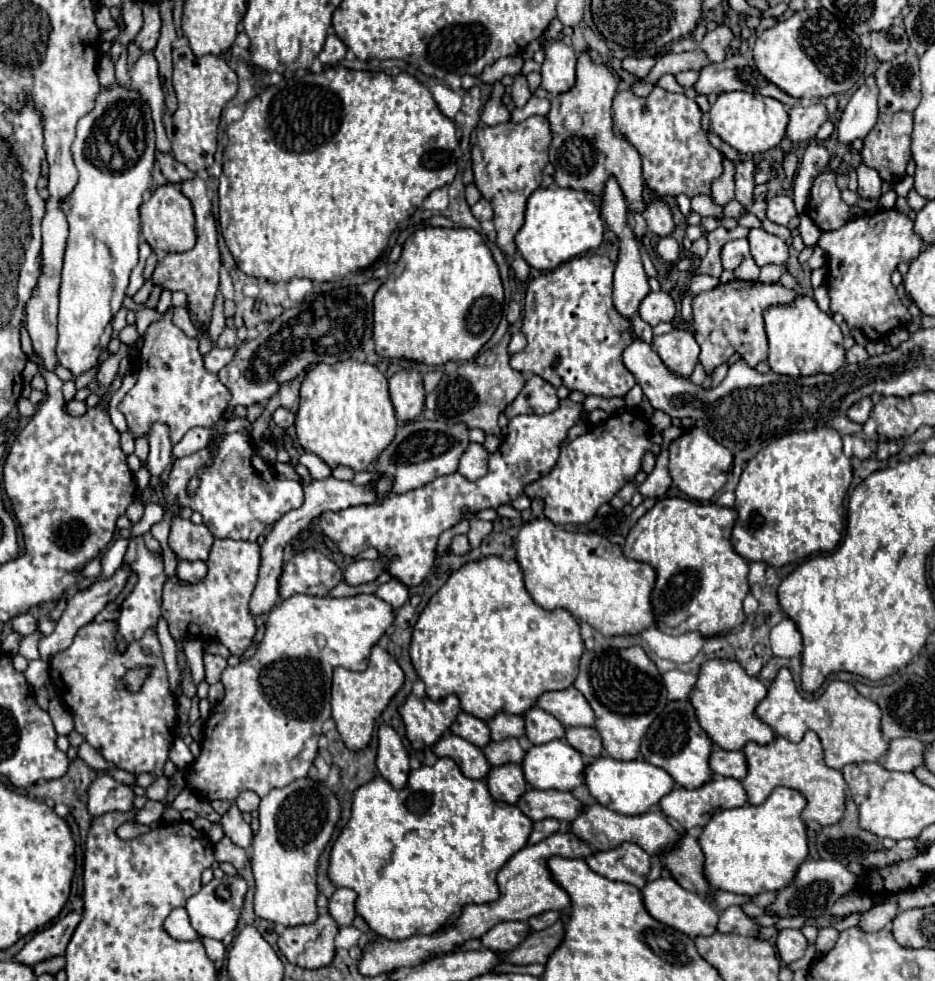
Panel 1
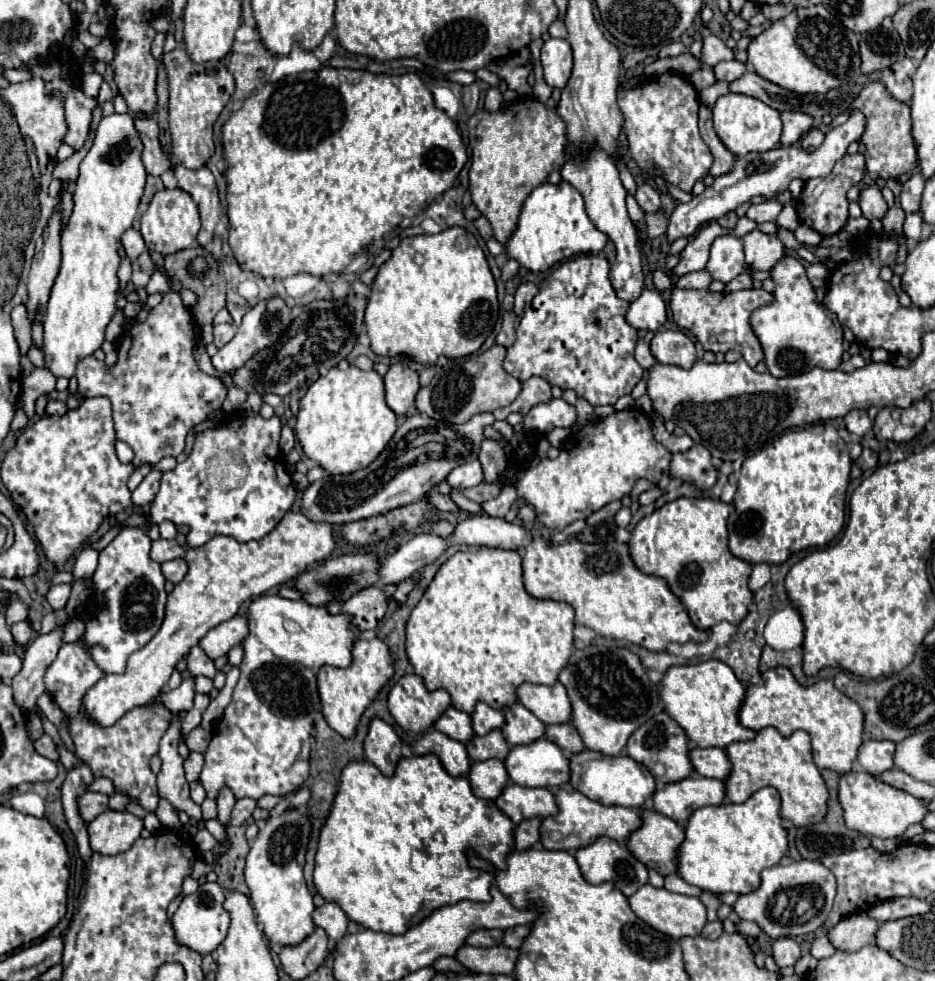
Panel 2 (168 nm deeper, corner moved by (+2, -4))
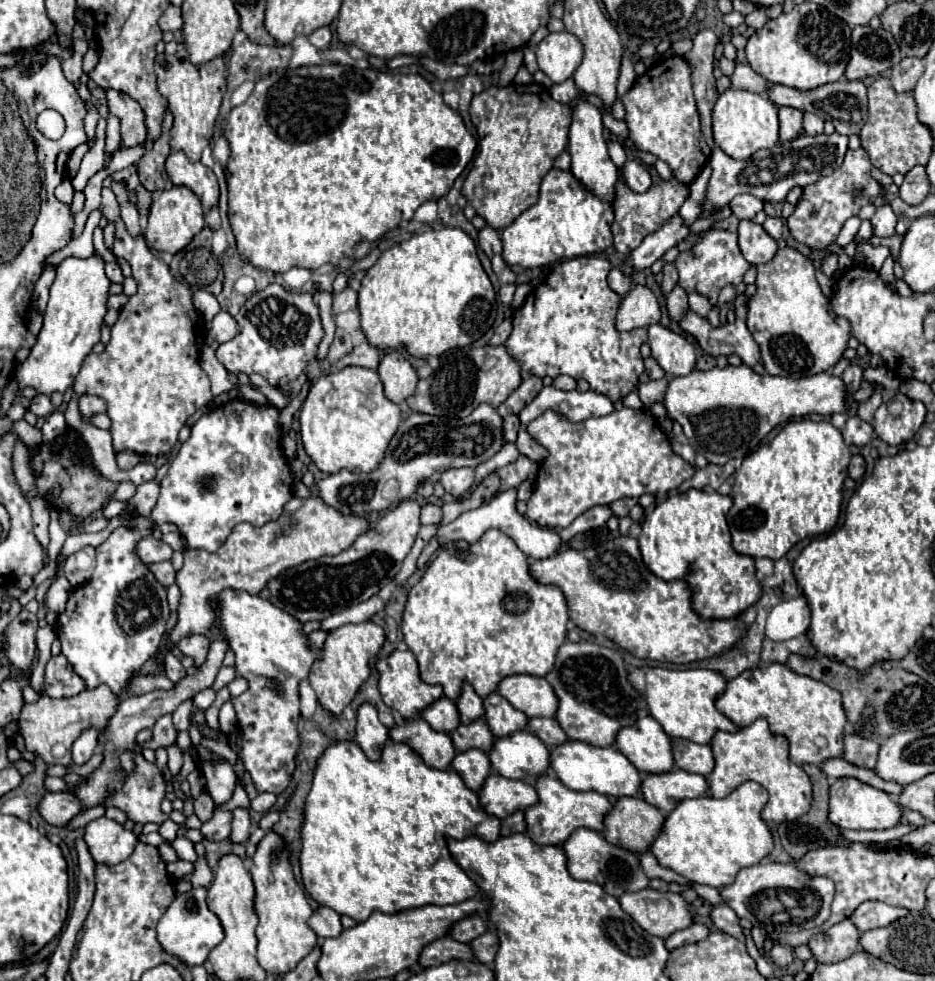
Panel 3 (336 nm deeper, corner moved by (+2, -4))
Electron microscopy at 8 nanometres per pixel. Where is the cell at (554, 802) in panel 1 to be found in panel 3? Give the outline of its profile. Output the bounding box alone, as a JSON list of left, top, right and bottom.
[479,774,539,818]

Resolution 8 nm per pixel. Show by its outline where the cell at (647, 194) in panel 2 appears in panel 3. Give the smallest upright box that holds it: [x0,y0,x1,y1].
[623,160,653,192]

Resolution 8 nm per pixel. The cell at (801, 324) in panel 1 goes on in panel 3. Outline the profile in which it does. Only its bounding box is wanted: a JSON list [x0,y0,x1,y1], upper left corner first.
[747,248,849,378]

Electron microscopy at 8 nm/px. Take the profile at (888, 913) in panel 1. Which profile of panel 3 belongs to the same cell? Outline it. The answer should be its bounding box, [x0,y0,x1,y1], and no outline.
[809,918,861,962]

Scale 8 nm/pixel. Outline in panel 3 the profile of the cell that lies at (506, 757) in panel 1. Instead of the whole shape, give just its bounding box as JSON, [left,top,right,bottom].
[451,718,495,752]

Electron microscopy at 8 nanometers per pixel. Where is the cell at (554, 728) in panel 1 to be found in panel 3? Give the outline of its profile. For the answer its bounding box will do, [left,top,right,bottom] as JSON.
[483,692,529,738]

